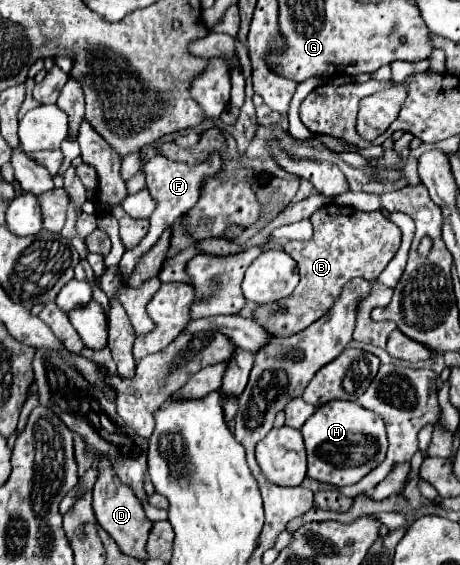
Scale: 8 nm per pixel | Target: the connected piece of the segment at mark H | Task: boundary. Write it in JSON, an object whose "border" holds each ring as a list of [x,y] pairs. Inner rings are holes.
{"border":[[[332,400],[316,408],[314,416],[302,426],[300,432],[308,452],[308,476],[334,486],[346,486],[362,480],[384,460],[388,448],[382,418],[348,400]]]}

